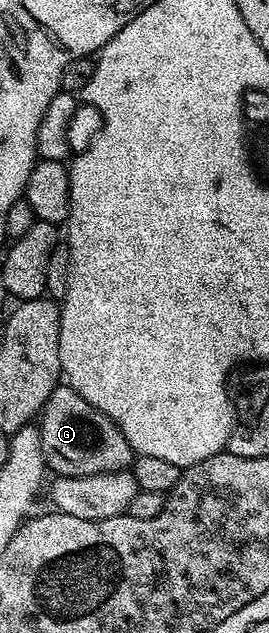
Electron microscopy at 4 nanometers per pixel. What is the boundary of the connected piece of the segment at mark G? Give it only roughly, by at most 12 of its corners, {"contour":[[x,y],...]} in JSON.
{"contour":[[67,383],[39,414],[57,477],[129,469],[131,443]]}

